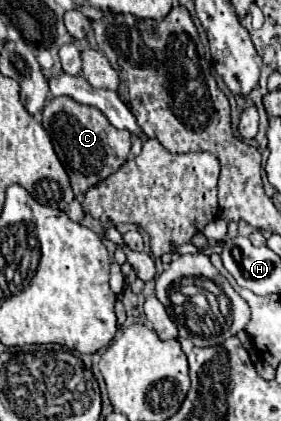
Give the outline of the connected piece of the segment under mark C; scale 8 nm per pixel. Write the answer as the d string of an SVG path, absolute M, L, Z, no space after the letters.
M68 96L52 98L44 106L42 126L54 144L56 156L60 158L60 162L64 164L70 176L72 190L78 200L84 200L84 194L90 186L96 186L98 182L114 174L128 160L130 138L132 138L130 132L114 128L100 110L92 106L82 106Z

